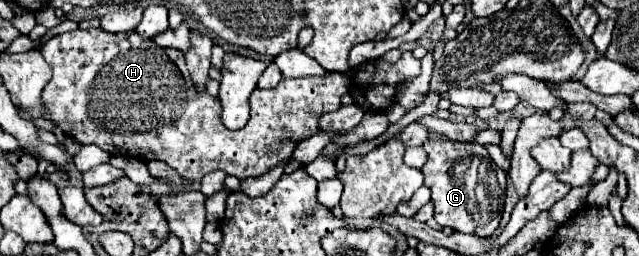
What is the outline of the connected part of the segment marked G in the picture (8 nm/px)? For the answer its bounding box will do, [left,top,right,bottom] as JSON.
[422,139,506,237]

